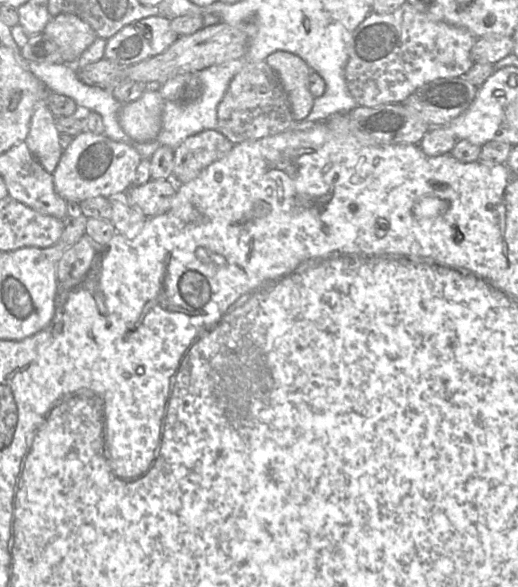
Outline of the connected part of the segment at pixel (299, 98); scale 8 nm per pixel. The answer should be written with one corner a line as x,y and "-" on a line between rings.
276,51
265,61
278,75
288,97
293,120
304,120
314,104
314,96
308,88
309,65
298,55
288,51

